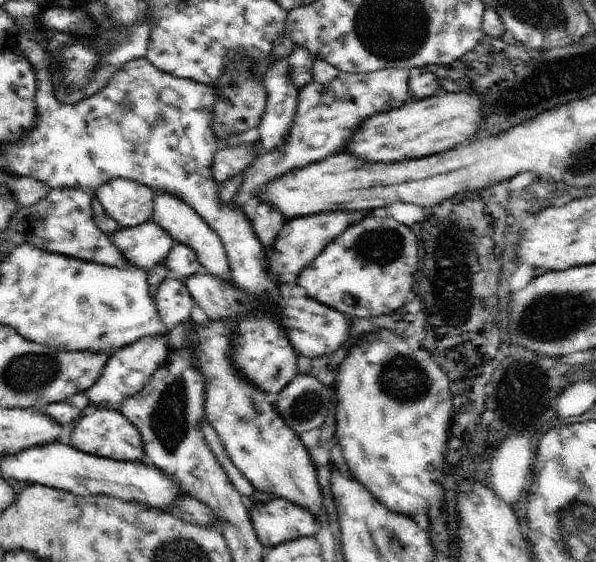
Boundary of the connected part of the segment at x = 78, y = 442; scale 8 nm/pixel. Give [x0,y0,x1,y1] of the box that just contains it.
[70,408,146,462]

